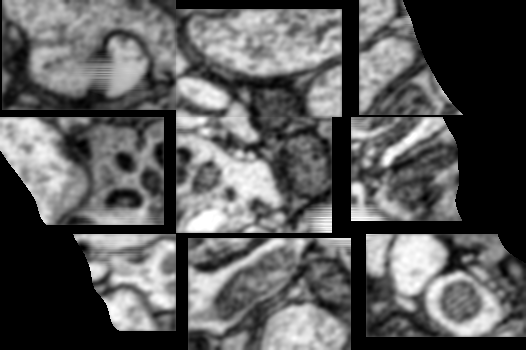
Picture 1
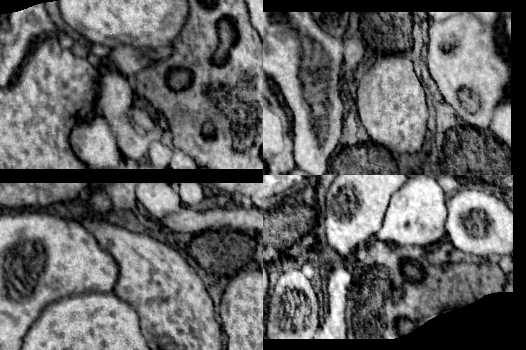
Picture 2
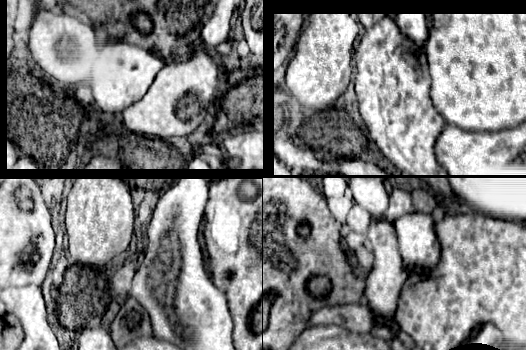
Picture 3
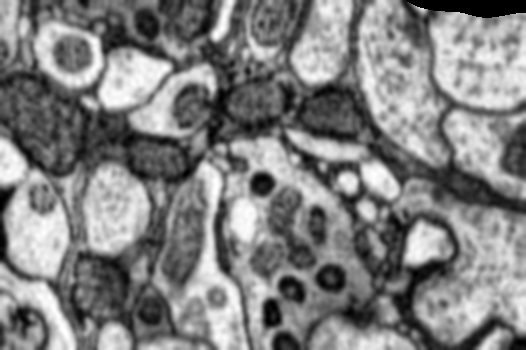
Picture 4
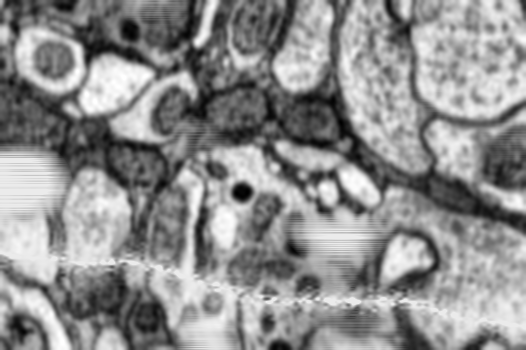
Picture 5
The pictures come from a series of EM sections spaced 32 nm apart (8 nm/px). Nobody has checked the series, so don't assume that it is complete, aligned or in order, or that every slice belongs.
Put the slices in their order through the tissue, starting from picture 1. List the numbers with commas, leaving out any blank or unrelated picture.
1, 5, 4, 2, 3

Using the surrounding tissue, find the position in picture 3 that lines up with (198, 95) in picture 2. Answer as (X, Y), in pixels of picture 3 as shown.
(304, 265)

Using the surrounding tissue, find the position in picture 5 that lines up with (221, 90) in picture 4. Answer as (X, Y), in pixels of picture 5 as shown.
(202, 96)

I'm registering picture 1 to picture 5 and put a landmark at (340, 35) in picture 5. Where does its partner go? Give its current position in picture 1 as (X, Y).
(363, 39)

